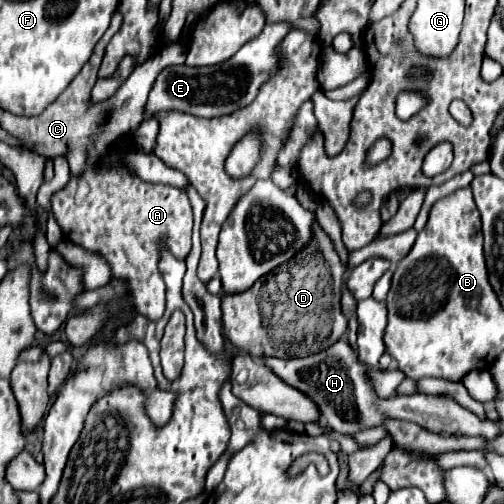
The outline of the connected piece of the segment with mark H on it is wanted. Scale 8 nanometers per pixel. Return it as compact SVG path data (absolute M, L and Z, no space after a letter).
M340 339L328 349L316 355L308 355L304 359L266 357L264 363L284 383L312 397L312 401L320 409L320 415L326 419L328 427L344 435L352 435L370 427L380 427L388 419L412 421L434 433L464 433L464 435L480 435L480 437L486 437L492 427L490 421L480 421L472 411L460 407L454 399L448 397L416 393L416 395L396 395L390 399L380 399L372 387L372 381L366 375L366 365L358 363L358 353L350 347L346 339Z

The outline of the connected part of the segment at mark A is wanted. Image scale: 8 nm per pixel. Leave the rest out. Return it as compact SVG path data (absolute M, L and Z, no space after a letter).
M86 171L80 179L90 187L86 199L76 203L78 177L72 177L62 191L54 193L54 217L70 243L80 245L108 261L110 279L122 279L128 283L126 297L130 305L112 309L110 301L102 301L88 311L70 317L64 331L68 343L76 347L86 345L92 337L96 337L122 309L144 315L150 321L158 321L166 303L166 285L158 271L160 239L166 237L166 245L180 261L184 261L192 249L192 207L188 197L184 197L184 193L178 189L144 183L138 177L132 177L128 171Z

